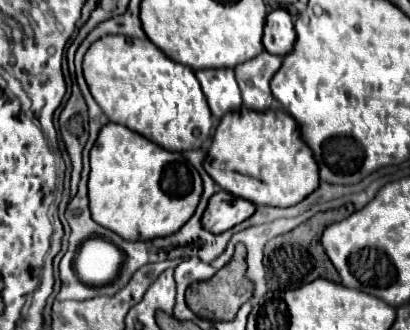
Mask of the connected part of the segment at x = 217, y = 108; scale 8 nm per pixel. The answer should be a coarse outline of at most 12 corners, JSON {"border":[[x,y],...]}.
{"border":[[233,68],[197,72],[217,120],[241,108]]}

